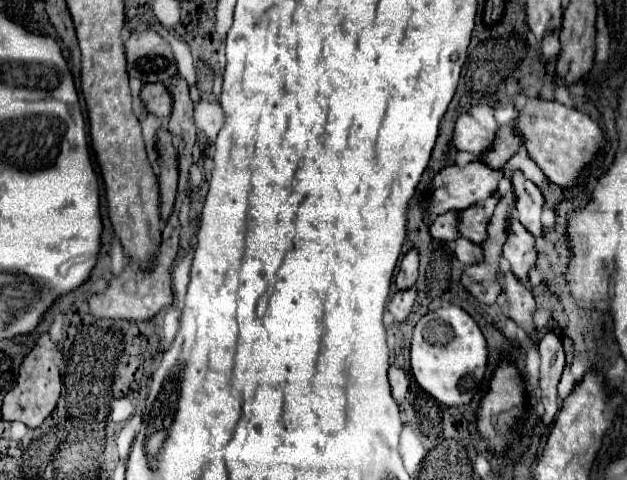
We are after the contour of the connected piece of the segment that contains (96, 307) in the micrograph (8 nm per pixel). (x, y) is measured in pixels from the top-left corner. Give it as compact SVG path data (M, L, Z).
M181 201L175 203L175 211L169 217L167 227L163 229L163 243L161 243L161 249L157 253L157 267L153 267L153 271L149 271L149 275L145 275L143 271L137 271L133 267L127 267L121 275L113 277L109 281L109 287L103 293L93 295L89 299L89 309L95 317L143 323L143 321L151 321L163 309L171 307L171 303L173 303L171 267L173 267L173 261L177 257L177 247L179 247L179 235L177 235L179 233L179 219L175 219L175 215L179 215L179 207L181 207Z

